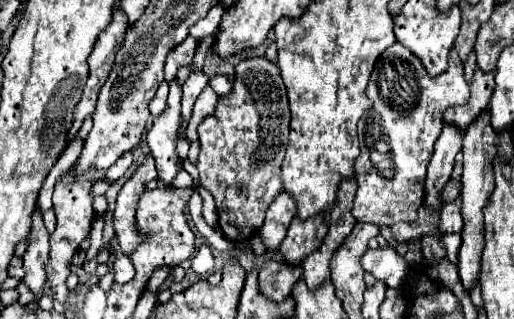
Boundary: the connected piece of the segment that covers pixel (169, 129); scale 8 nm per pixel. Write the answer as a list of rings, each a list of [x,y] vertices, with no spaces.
[[[177,79],[171,81],[171,91],[167,97],[167,107],[161,115],[153,119],[153,125],[147,132],[147,143],[155,161],[159,179],[167,185],[179,171],[177,165],[177,151],[175,151],[175,137],[181,123],[181,85]]]

